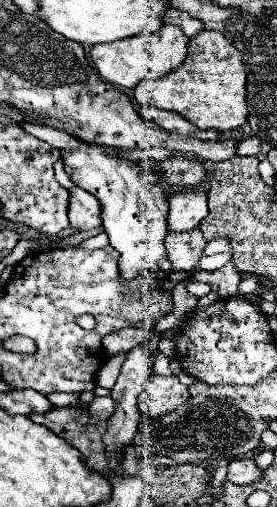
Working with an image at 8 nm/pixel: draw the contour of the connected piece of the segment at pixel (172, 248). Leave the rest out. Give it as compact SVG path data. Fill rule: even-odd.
M197 228L193 232L183 232L181 236L173 236L173 232L169 232L169 240L165 242L169 246L169 260L173 264L173 272L185 272L187 276L191 276L193 270L199 268L199 260L207 244L201 230Z

